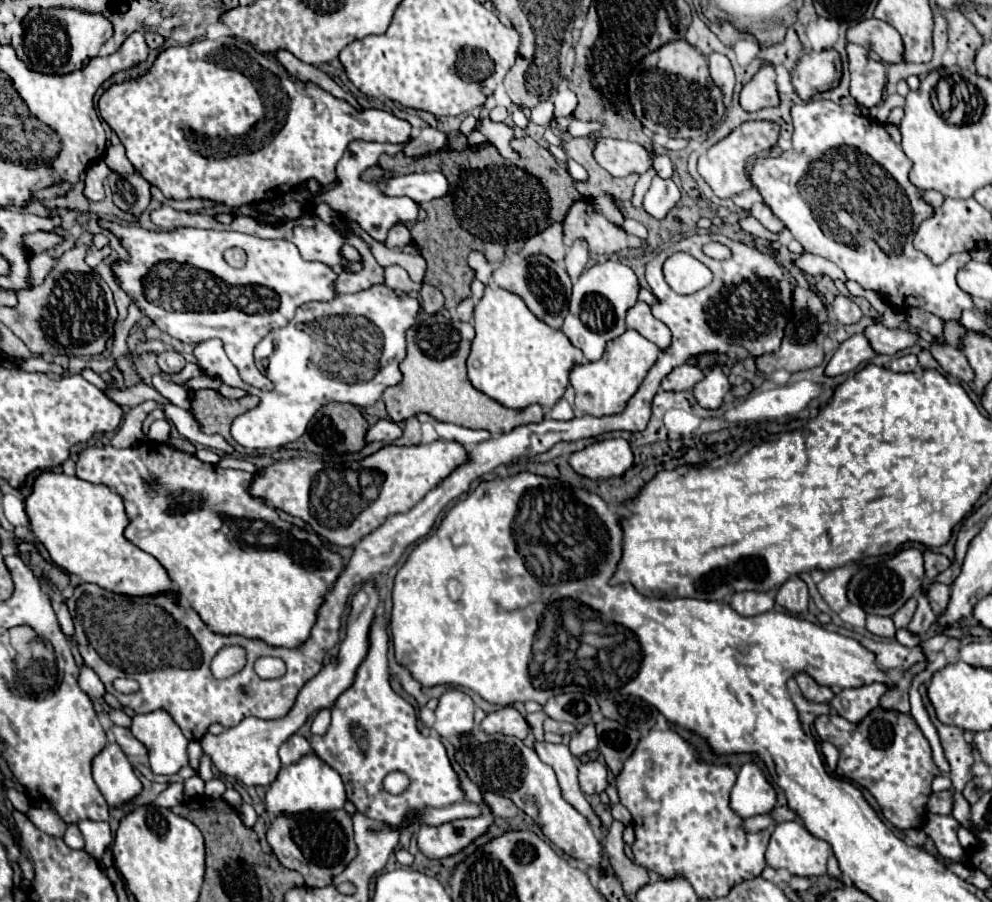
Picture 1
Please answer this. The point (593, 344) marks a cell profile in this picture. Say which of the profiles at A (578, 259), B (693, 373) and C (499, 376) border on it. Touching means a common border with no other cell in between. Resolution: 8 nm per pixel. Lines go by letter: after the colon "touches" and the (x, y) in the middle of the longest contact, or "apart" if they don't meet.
A: touches (582, 273)
B: apart
C: touches (573, 345)

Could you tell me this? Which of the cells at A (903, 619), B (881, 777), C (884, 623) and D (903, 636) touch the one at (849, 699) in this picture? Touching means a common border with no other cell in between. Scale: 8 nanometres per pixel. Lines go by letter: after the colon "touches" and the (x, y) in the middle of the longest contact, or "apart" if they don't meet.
A: apart
B: touches (855, 722)
C: apart
D: apart

